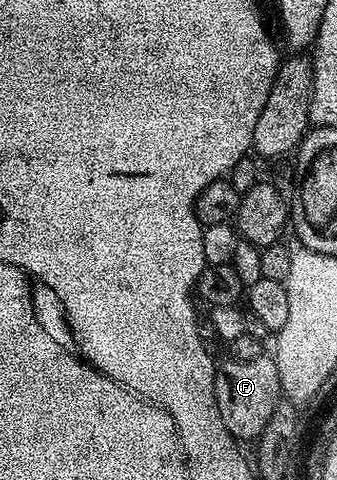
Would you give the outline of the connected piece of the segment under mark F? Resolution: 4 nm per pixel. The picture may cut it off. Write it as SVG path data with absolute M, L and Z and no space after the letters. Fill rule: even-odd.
M260 357L253 361L230 361L218 364L213 375L215 404L225 421L225 429L236 441L258 440L262 430L269 425L270 417L281 403L277 365L274 358Z

